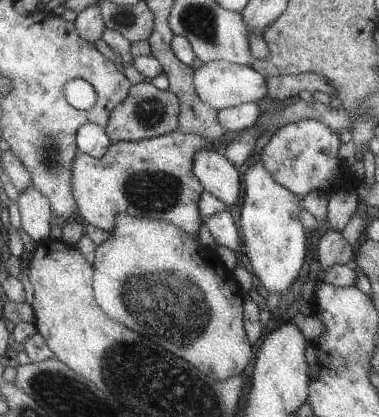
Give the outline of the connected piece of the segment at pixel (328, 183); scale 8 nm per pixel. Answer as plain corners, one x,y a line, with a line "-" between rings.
306,119
279,127
264,144
259,159
272,174
274,181
299,198
314,190
334,191
332,187
355,191
358,183
353,186
350,179
346,179
348,171
344,169
344,164
343,169
340,169
340,161
336,157
338,145
338,134
334,130
321,122

